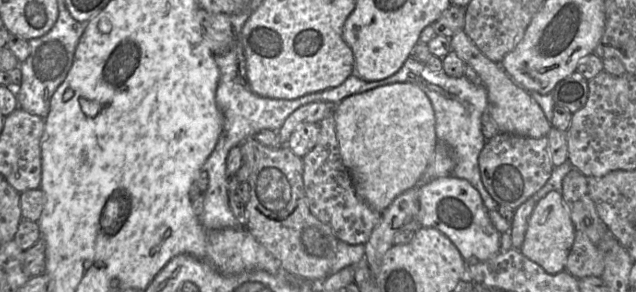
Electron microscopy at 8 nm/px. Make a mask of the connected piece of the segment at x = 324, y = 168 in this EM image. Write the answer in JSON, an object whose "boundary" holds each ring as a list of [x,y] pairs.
{"boundary":[[[334,109],[319,122],[315,147],[302,157],[303,182],[311,213],[329,225],[336,237],[351,245],[366,244],[382,213],[371,208],[356,193],[350,172],[341,159]]]}

